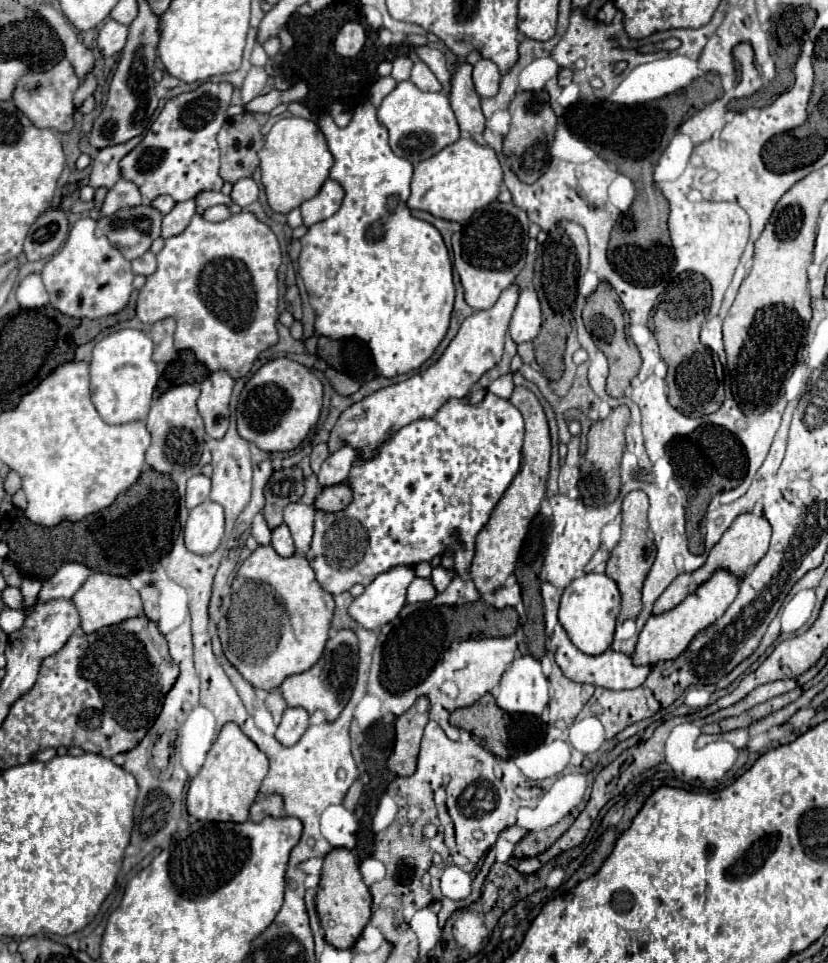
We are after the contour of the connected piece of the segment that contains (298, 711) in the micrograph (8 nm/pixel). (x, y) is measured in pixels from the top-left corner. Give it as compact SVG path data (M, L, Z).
M287 708L283 720L275 732L275 738L283 746L293 746L309 728L309 714L303 708Z

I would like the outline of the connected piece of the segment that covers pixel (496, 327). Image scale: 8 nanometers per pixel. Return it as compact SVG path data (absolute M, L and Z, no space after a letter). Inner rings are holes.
M509 286L493 308L481 310L465 318L461 324L457 336L451 340L443 356L429 368L413 374L411 378L391 384L383 390L377 390L375 394L363 398L363 402L357 402L355 406L349 406L337 420L335 428L329 436L329 452L337 452L343 446L351 446L359 458L371 460L377 456L377 450L393 438L403 426L419 420L419 418L435 418L435 414L441 410L441 406L451 398L465 398L473 384L491 370L503 354L503 340L509 330L509 320L513 314L513 308L517 304L517 286Z

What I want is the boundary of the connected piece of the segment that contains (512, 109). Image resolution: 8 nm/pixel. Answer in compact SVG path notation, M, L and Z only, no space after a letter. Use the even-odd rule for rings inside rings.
M545 90L519 92L509 104L509 114L511 114L511 128L509 134L503 138L503 154L511 160L511 170L515 172L515 176L525 184L533 184L549 168L551 162L549 148L553 144L557 116L551 108L549 94Z

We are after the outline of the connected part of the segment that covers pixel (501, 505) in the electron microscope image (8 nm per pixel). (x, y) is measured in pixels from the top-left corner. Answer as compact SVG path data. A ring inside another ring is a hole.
M517 386L509 398L519 412L525 418L525 442L523 442L523 460L521 460L521 470L497 502L497 506L491 512L489 522L479 530L477 540L475 540L475 556L469 568L469 576L477 588L479 594L495 592L499 590L505 580L511 576L515 570L515 562L523 544L523 538L527 534L527 528L533 520L533 516L539 512L539 504L545 496L545 482L549 474L549 454L551 454L551 438L549 438L549 428L547 428L547 418L543 414L543 408L539 400L535 398L533 392L527 388Z

